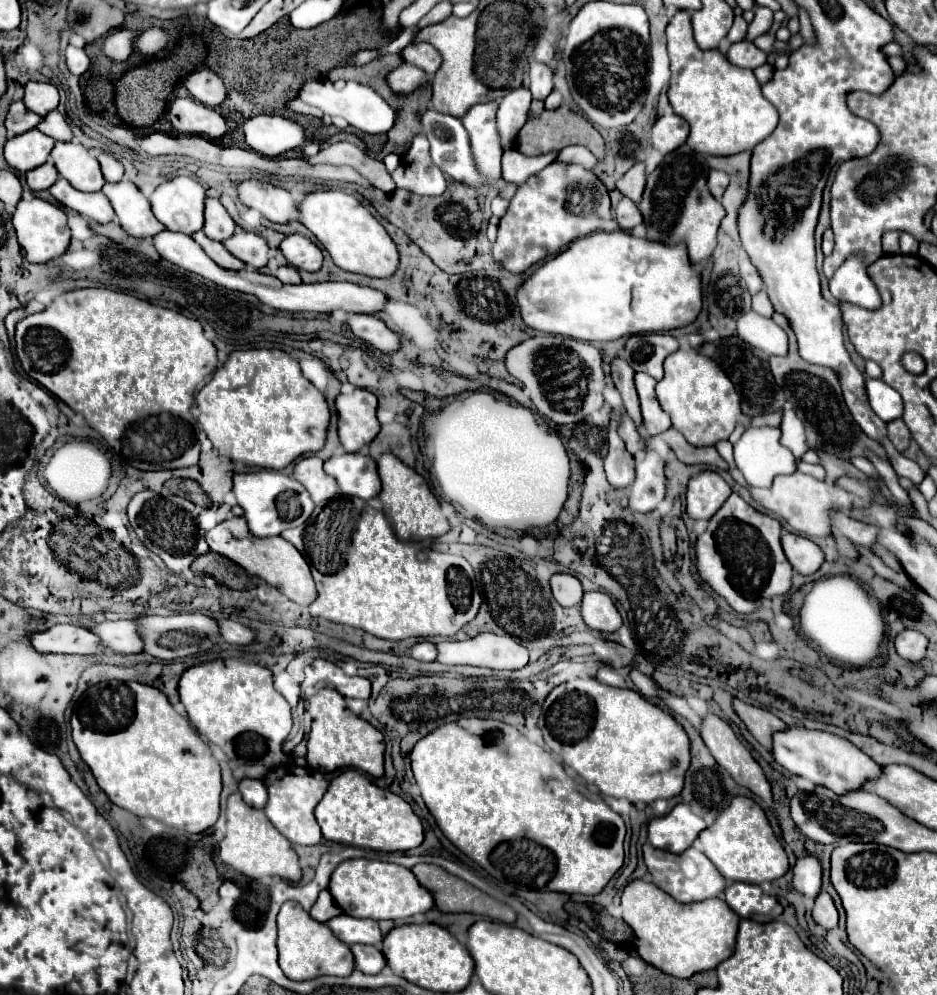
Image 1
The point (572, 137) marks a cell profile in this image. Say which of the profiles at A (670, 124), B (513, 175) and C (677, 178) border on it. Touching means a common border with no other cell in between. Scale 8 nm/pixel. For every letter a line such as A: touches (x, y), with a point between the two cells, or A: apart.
A: apart
B: touches (536, 155)
C: apart

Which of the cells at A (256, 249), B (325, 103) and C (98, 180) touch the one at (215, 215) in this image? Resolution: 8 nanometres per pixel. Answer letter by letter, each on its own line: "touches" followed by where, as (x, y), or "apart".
A: touches (231, 236)
B: apart
C: apart

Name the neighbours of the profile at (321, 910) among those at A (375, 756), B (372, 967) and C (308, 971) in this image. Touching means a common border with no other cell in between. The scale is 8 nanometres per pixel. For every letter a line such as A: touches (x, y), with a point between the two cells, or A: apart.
A: apart
B: apart
C: touches (315, 919)

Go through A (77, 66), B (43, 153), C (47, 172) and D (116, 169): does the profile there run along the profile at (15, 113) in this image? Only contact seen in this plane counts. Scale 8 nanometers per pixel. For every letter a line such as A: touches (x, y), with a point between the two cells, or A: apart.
A: apart
B: touches (23, 132)
C: apart
D: apart

